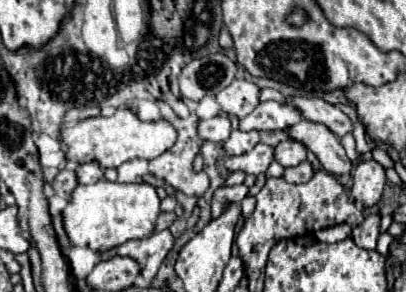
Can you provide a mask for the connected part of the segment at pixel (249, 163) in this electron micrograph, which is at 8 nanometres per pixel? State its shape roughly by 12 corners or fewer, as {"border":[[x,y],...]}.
{"border":[[272,147],[228,157],[228,171],[260,175],[272,163]]}

